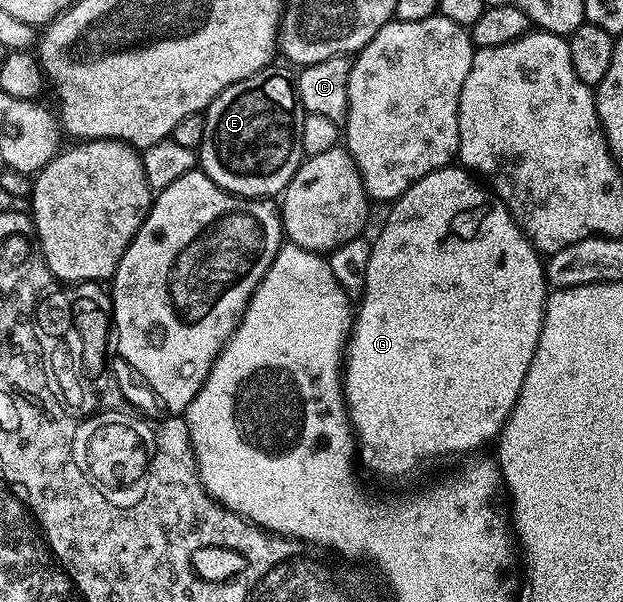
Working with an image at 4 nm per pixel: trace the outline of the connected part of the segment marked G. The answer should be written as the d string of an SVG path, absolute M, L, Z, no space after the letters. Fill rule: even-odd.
M448 165L421 177L405 193L399 196L390 204L391 212L387 215L387 220L383 223L383 228L379 231L379 236L374 237L369 253L369 265L365 272L365 283L362 298L358 300L357 310L353 315L353 330L345 352L345 394L347 397L347 411L351 416L351 426L355 432L358 446L361 448L361 457L377 471L387 473L389 471L407 471L418 459L427 459L430 455L447 455L450 451L475 451L482 443L487 443L496 438L503 430L505 421L521 393L521 385L525 383L525 373L529 371L529 365L533 361L533 353L539 344L541 329L543 328L543 310L547 307L547 297L549 294L549 284L544 260L535 246L523 235L523 230L515 224L515 219L509 213L509 209L493 194L472 172L459 165Z

